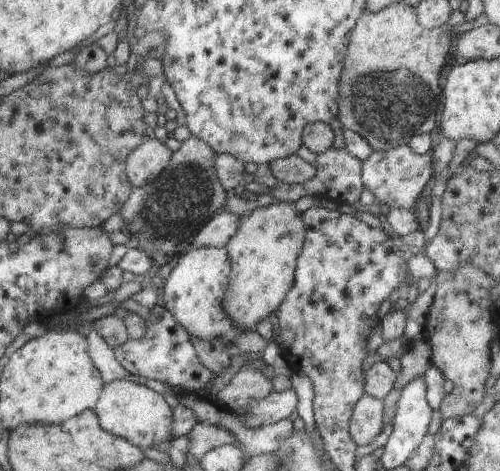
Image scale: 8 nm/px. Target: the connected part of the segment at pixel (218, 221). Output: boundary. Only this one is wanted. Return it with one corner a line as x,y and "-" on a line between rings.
227,211
215,215
198,232
198,237
189,251
196,248
224,248
236,233
240,217

